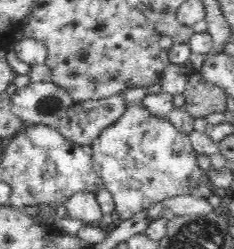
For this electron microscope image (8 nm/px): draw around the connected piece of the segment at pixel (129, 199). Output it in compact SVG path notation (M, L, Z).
M141 103L130 104L128 109L126 109L126 113L124 113L118 121L115 121L110 125L110 127L103 129L99 133L99 136L93 141L91 148L92 169L94 169L94 173L100 177L104 188L112 195L115 202L115 212L119 216L119 222L123 222L124 220L130 219L130 217L134 217L134 215L136 215L136 213L140 213L140 211L150 209L152 205L156 205L156 203L160 203L160 201L164 201L164 199L170 199L180 195L188 195L199 199L208 199L209 196L213 195L213 191L215 190L215 186L213 186L213 189L211 190L208 186L202 185L202 176L204 172L199 168L199 163L196 161L197 153L191 146L189 136L178 131L178 129L169 122L167 117L154 117L147 109L143 108Z

